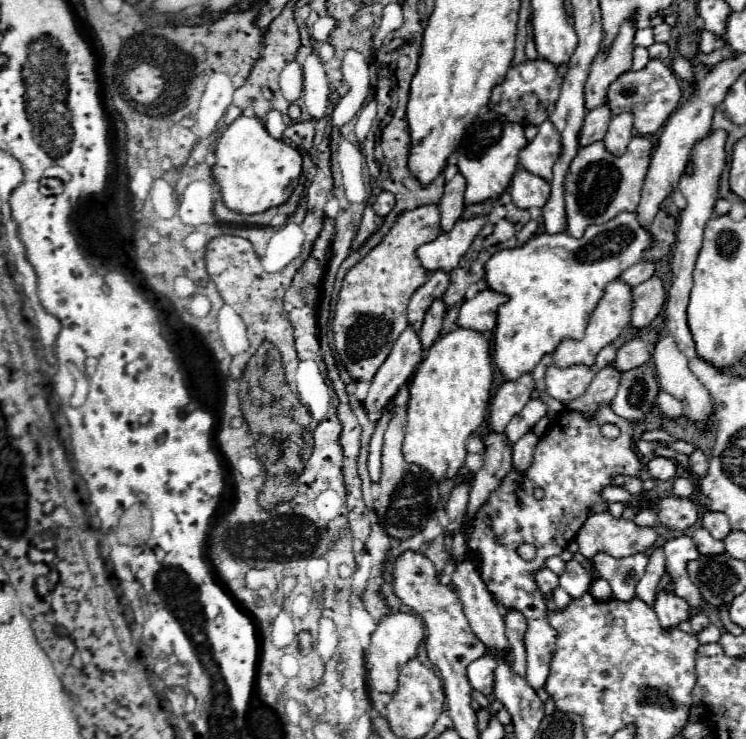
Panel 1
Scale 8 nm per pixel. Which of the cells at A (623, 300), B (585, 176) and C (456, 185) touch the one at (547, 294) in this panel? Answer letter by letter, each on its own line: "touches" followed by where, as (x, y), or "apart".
A: touches (587, 320)
B: touches (597, 224)
C: apart

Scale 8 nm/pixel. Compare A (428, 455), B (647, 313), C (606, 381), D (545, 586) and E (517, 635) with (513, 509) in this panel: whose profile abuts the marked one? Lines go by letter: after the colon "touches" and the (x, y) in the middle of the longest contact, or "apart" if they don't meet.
A: apart
B: apart
C: touches (584, 413)
D: touches (535, 581)
E: touches (523, 635)

